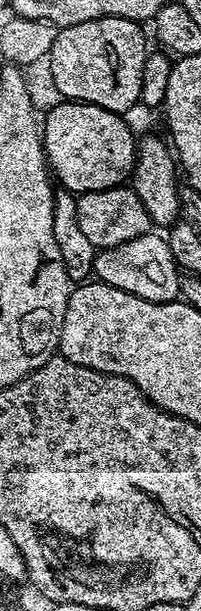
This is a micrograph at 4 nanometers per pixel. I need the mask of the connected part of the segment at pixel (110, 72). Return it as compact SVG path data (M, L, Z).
M103 16L59 29L47 56L61 97L121 114L128 114L132 107L137 107L143 66L150 51L148 40L140 28L143 27L134 20Z

